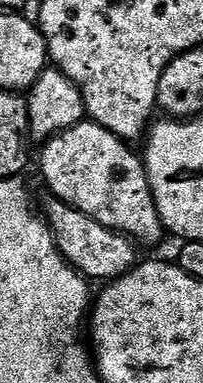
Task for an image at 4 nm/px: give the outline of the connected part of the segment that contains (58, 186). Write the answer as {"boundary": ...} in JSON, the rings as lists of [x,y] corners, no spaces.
{"boundary":[[[83,121],[66,131],[60,131],[44,144],[41,151],[41,175],[50,187],[52,198],[61,199],[67,205],[87,213],[99,225],[107,225],[107,229],[127,235],[142,248],[153,247],[167,235],[159,217],[159,209],[155,209],[153,194],[149,189],[149,179],[145,176],[145,164],[142,156],[132,151],[130,144],[103,129],[103,125],[92,121]]]}

